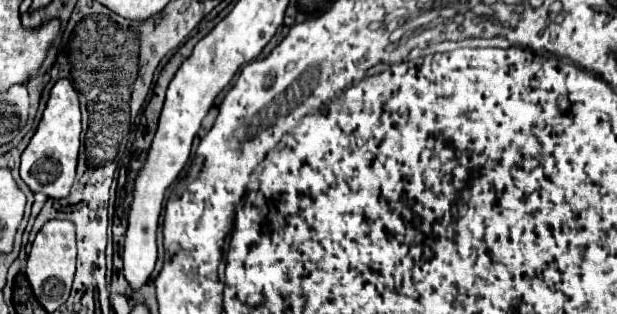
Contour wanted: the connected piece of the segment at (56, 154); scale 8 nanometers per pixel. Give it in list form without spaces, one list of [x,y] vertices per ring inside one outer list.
[[[60,79],[52,91],[50,99],[46,103],[44,115],[38,123],[38,129],[22,153],[20,163],[20,175],[22,181],[34,191],[44,193],[48,197],[68,197],[74,175],[76,175],[76,163],[78,163],[78,151],[80,151],[80,105],[78,105],[78,93],[72,87],[68,79]]]

